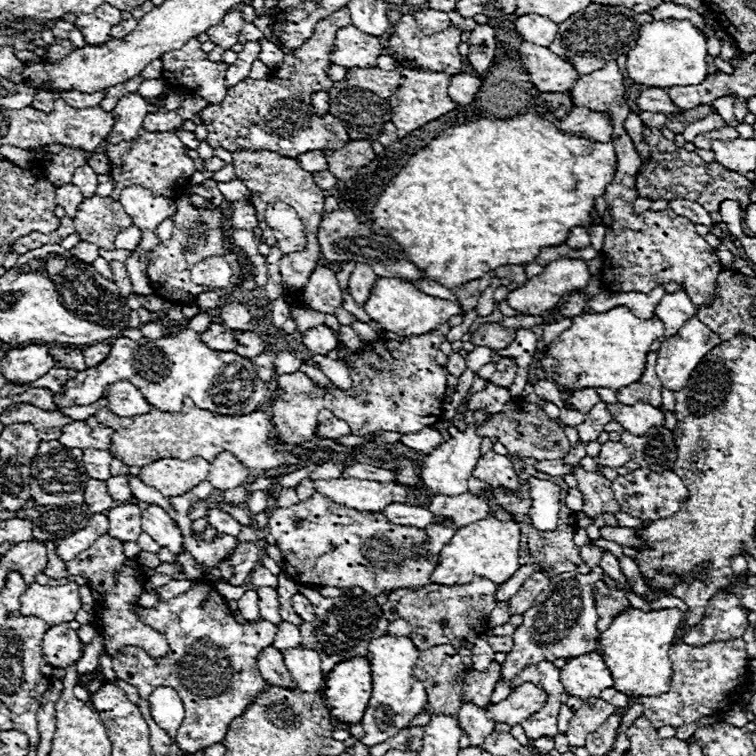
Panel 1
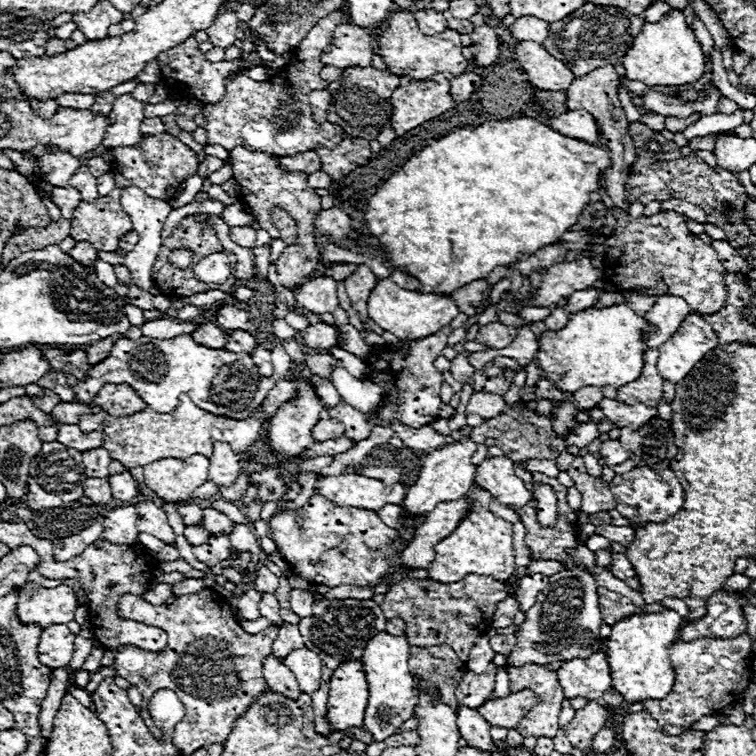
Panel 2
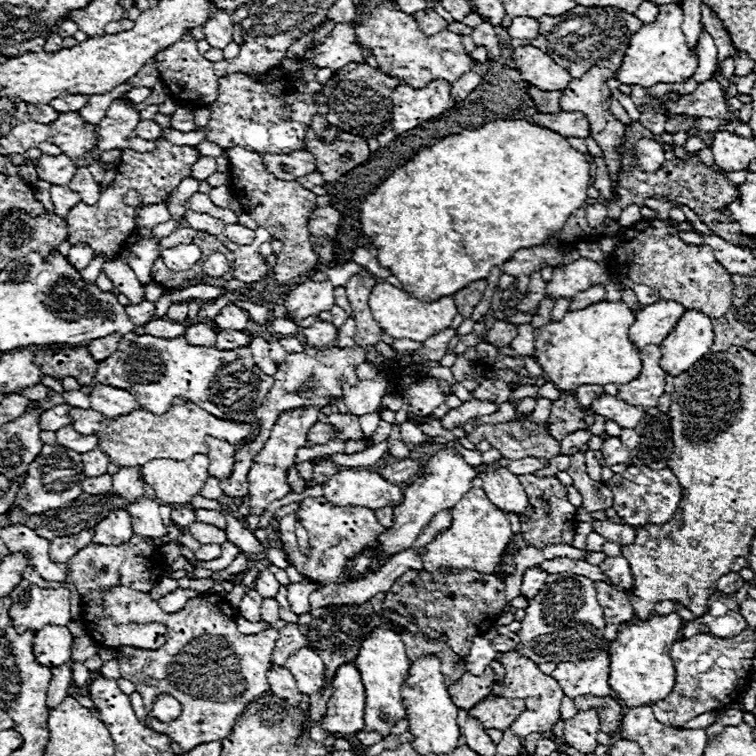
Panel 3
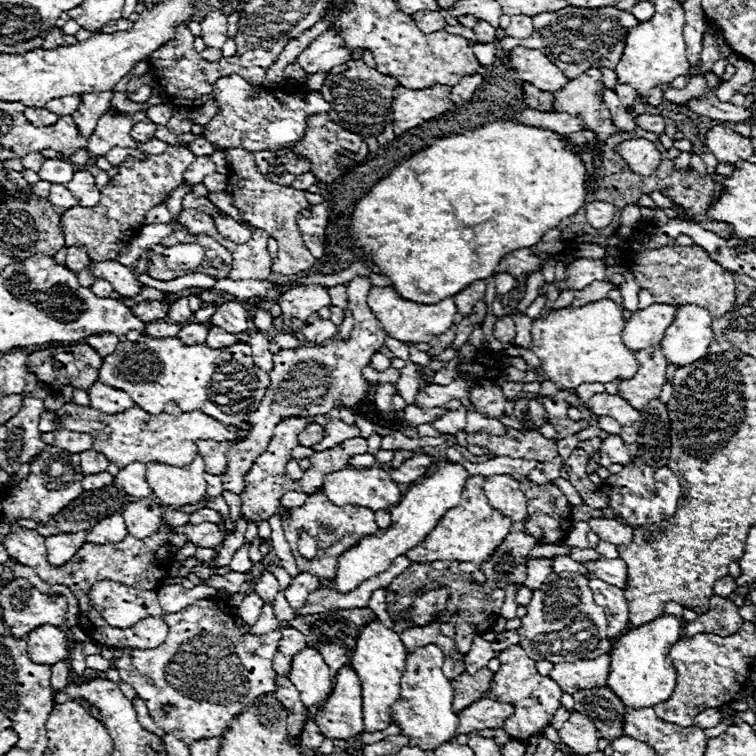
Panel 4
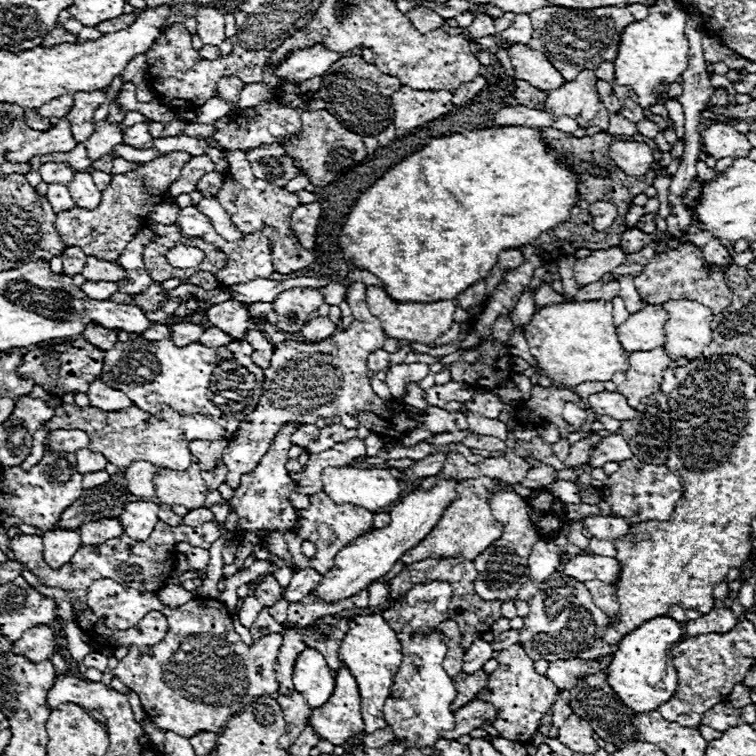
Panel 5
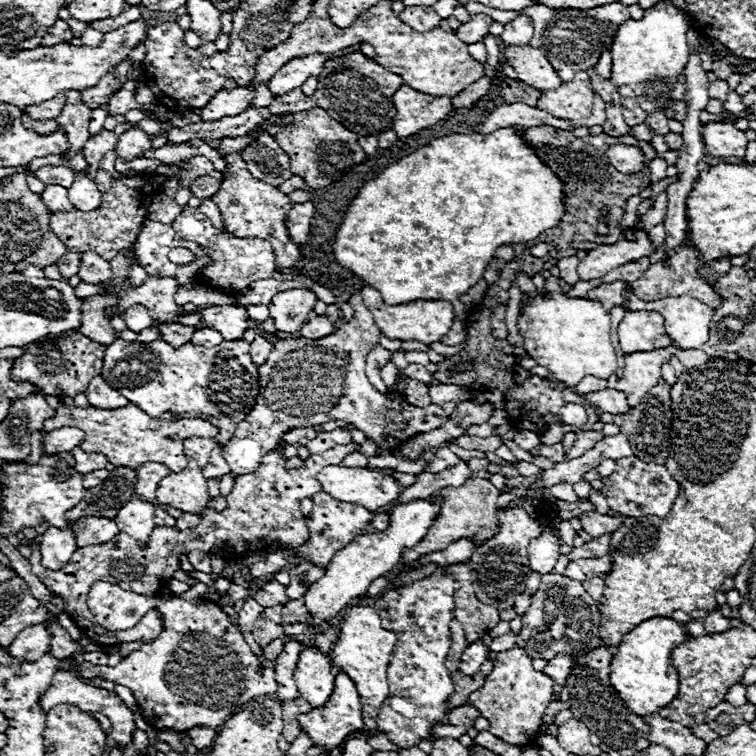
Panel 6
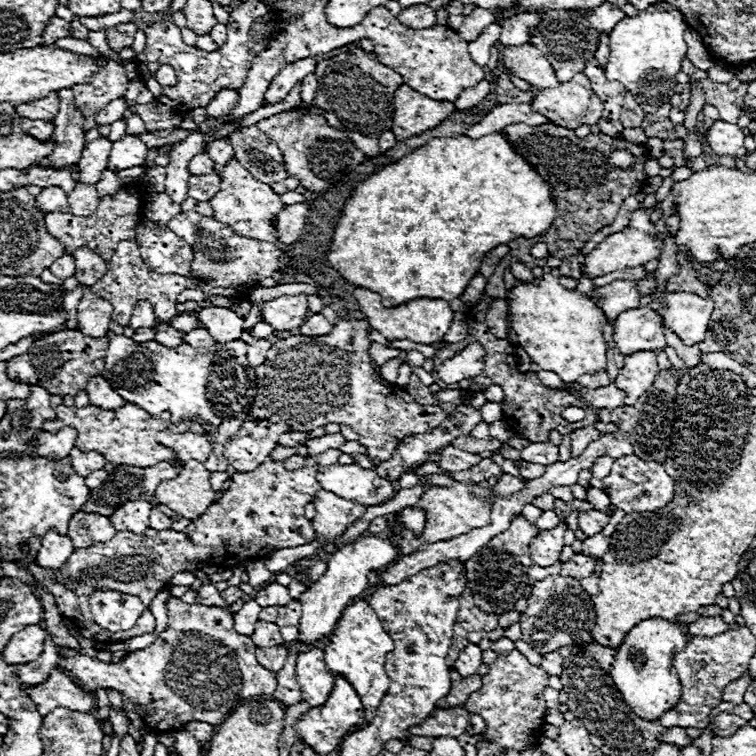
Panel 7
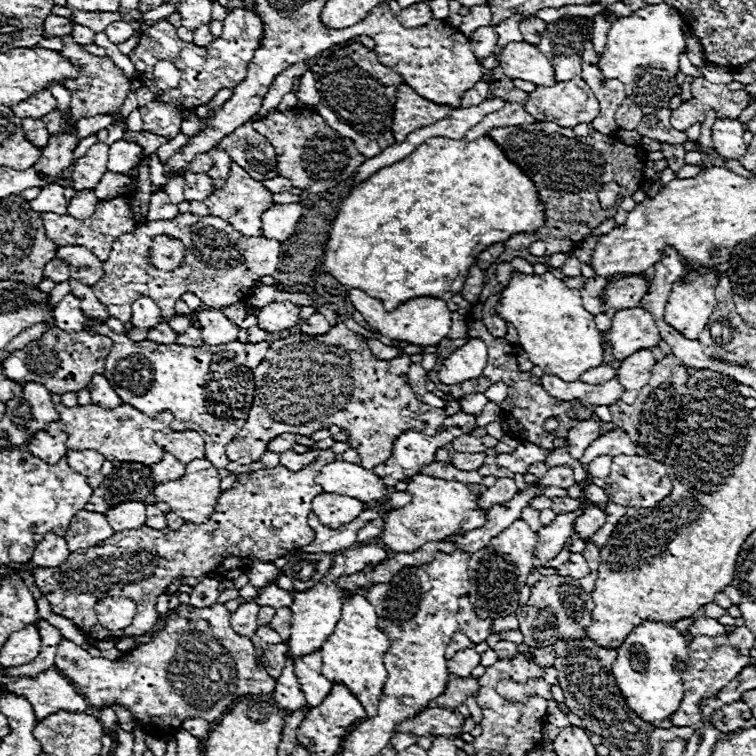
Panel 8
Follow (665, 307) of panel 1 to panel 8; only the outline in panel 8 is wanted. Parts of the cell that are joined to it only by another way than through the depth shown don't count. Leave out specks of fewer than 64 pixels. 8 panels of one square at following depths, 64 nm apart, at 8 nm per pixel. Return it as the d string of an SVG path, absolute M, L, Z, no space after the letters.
M626 308L616 312L610 330L604 332L602 338L610 344L612 356L624 360L632 352L658 346L660 332L650 312L644 308Z

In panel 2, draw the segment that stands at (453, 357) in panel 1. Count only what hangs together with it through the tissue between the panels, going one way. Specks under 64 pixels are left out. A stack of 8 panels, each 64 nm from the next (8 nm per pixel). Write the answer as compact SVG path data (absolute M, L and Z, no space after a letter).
M458 354L458 356L452 360L450 372L452 372L452 376L454 376L458 382L474 386L474 368L470 366L470 362L468 362L468 358L466 358L464 354Z

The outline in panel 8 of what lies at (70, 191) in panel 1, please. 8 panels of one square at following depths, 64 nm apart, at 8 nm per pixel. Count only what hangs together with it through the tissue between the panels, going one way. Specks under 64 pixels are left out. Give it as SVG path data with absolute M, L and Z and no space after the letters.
M58 184L44 186L40 194L30 200L30 208L34 212L54 212L54 214L66 214L66 198L64 188Z

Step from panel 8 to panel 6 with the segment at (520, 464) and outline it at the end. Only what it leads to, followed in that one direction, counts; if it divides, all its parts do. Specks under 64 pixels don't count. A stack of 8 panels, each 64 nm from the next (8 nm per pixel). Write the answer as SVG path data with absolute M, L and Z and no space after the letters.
M538 444L538 446L534 446L534 448L530 450L530 454L532 454L534 458L542 456L542 458L548 458L548 460L552 460L552 462L564 460L564 448L562 448L562 444L552 444L552 446L548 446L548 444Z

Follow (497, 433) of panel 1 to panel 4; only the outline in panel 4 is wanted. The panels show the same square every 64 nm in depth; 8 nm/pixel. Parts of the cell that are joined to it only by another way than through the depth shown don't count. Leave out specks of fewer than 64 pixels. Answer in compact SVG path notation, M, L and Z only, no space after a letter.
M508 428L508 432L504 436L474 432L474 434L466 436L466 442L486 448L496 456L526 458L526 460L536 460L536 462L548 462L558 456L556 440L544 438L538 430L530 430L526 434L520 434L518 430Z

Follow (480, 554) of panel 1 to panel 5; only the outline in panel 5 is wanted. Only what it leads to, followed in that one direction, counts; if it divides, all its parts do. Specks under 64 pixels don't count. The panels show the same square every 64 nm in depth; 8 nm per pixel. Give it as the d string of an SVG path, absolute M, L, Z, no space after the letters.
M480 476L480 478L466 480L460 486L456 486L456 492L458 492L458 498L452 504L448 504L436 528L432 528L432 532L416 548L404 552L402 556L404 564L420 562L424 558L440 558L440 556L448 558L454 554L462 554L466 560L474 560L484 548L488 548L488 544L492 544L492 540L502 536L504 526L492 516L492 510L490 510L490 496L494 492L492 478Z

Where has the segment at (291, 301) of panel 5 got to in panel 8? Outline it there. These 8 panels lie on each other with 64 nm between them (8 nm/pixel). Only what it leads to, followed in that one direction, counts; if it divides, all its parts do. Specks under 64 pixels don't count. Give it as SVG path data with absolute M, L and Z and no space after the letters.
M272 302L264 306L258 314L258 328L266 330L268 334L276 334L288 330L298 324L300 308L292 302Z

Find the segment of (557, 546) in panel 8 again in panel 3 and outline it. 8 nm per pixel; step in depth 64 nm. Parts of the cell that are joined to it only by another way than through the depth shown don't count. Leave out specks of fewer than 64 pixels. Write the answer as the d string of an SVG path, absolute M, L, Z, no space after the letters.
M532 566L524 572L524 582L522 582L522 596L526 596L528 600L532 600L532 596L536 596L536 592L540 592L540 588L546 584L546 576L548 572L540 570L538 566Z

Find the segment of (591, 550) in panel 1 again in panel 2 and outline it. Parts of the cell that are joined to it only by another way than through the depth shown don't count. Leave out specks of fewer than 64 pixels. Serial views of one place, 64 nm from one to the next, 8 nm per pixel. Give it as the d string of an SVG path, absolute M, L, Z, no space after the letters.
M578 546L576 550L570 550L568 552L572 558L576 558L576 562L584 564L584 566L596 566L596 560L594 560L594 552L590 552L586 546Z

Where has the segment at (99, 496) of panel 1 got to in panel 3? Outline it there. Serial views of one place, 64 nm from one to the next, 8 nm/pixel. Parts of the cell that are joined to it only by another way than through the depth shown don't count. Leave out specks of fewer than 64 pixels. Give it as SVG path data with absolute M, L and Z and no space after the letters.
M104 474L104 476L90 476L82 480L82 490L88 494L104 494L112 490L112 476Z

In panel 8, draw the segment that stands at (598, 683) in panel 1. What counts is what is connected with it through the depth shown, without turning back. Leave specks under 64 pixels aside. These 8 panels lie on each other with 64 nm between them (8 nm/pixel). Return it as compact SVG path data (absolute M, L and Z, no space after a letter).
M546 646L546 648L530 648L534 660L544 668L544 666L552 666L554 662L554 648Z

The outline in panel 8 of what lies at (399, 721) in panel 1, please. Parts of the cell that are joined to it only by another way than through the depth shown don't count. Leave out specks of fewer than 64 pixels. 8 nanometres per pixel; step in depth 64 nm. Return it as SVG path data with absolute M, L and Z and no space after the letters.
M352 594L342 600L342 618L336 624L336 630L324 642L322 662L324 662L324 676L330 682L344 684L364 706L366 716L372 718L376 714L378 698L382 694L386 682L386 668L382 664L382 656L388 650L388 638L378 630L378 616L372 604L362 594Z

